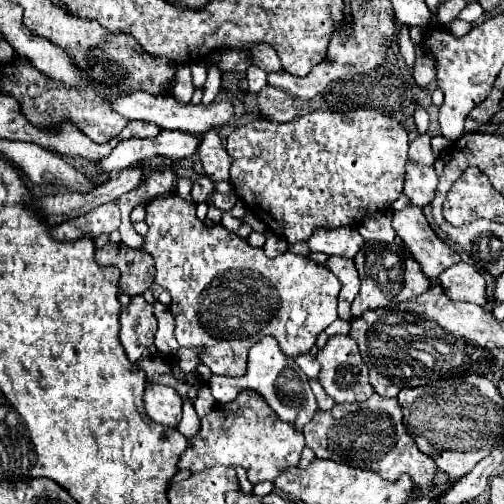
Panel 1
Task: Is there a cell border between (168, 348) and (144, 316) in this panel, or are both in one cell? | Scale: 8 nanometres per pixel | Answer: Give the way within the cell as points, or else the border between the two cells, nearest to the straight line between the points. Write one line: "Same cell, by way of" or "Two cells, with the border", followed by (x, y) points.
Two cells, with the border (153, 304), (154, 314), (156, 316), (156, 319), (158, 320), (158, 330), (156, 332), (156, 336), (154, 339), (154, 344), (157, 348), (157, 353)

